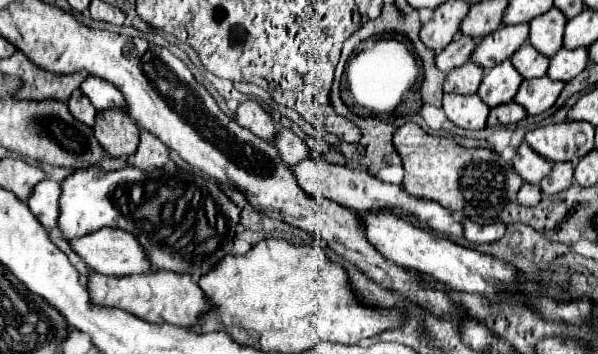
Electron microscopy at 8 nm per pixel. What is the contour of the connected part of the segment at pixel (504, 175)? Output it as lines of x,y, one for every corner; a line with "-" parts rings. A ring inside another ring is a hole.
407,121
395,131
393,143
403,159
403,187
407,193
415,197
433,199
443,207
457,213
465,213
475,221
497,219
505,205
515,201
515,197
521,205
527,207
537,205
541,201
543,193
539,193
539,185
523,183
519,173
511,169
511,161
505,161
493,149
467,149
455,143
451,137
429,135
413,121

